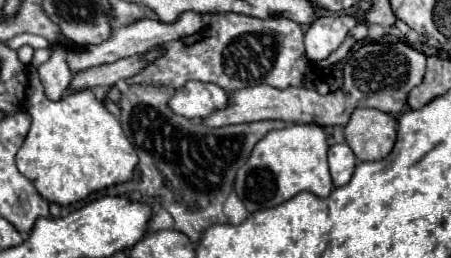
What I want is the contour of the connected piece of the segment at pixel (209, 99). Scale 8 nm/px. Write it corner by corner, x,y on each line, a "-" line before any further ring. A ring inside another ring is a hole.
187,81
169,99
169,107
173,109
173,113
183,115
187,119
203,119
215,109
223,109
227,101
229,101
229,95
219,85

